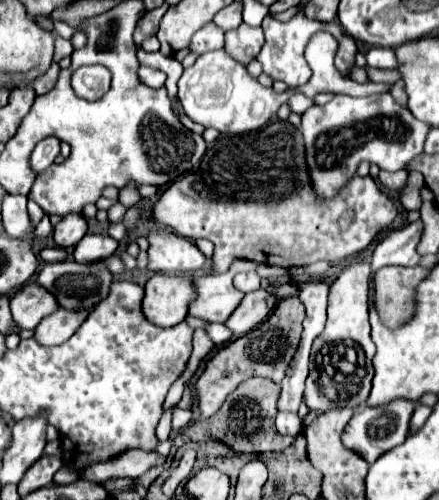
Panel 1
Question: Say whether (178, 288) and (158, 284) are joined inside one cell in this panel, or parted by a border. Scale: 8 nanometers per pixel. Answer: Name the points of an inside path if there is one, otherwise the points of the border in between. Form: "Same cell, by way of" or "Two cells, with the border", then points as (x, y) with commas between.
Same cell, by way of (168, 287)

